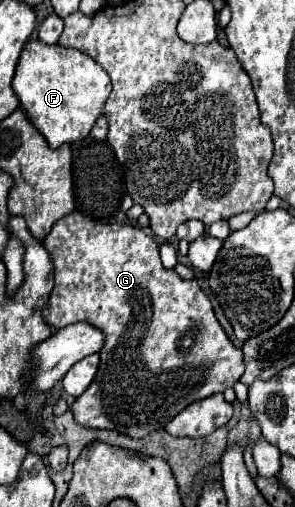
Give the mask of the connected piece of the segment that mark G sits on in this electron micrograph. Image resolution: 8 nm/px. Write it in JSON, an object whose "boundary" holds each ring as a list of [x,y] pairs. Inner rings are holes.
{"boundary":[[[73,211],[51,229],[43,245],[55,265],[55,287],[43,307],[43,321],[53,329],[85,321],[105,335],[99,373],[73,403],[73,415],[79,425],[143,437],[163,429],[189,403],[213,393],[223,393],[239,381],[245,369],[243,353],[225,335],[209,297],[197,281],[185,281],[173,269],[165,269],[157,243],[139,227],[129,223],[101,223]]]}

